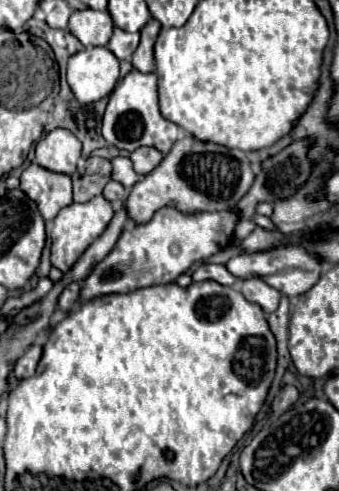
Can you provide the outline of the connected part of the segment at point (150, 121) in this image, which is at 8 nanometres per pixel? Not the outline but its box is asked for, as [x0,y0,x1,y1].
[102,70,178,154]

